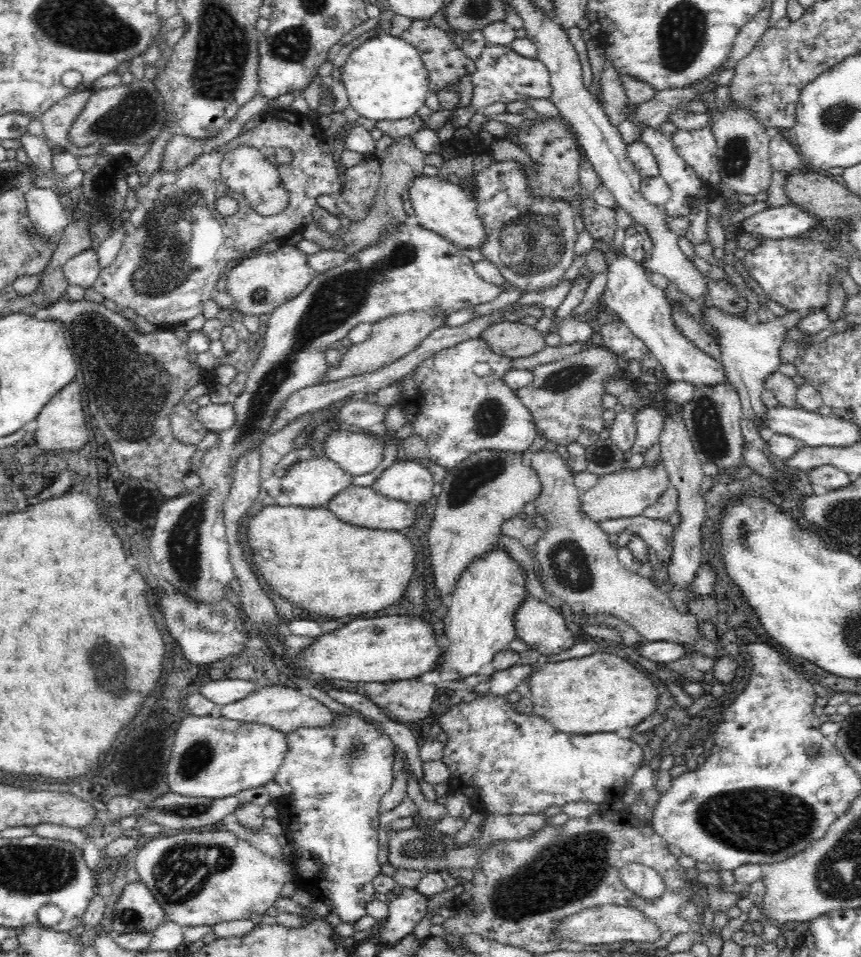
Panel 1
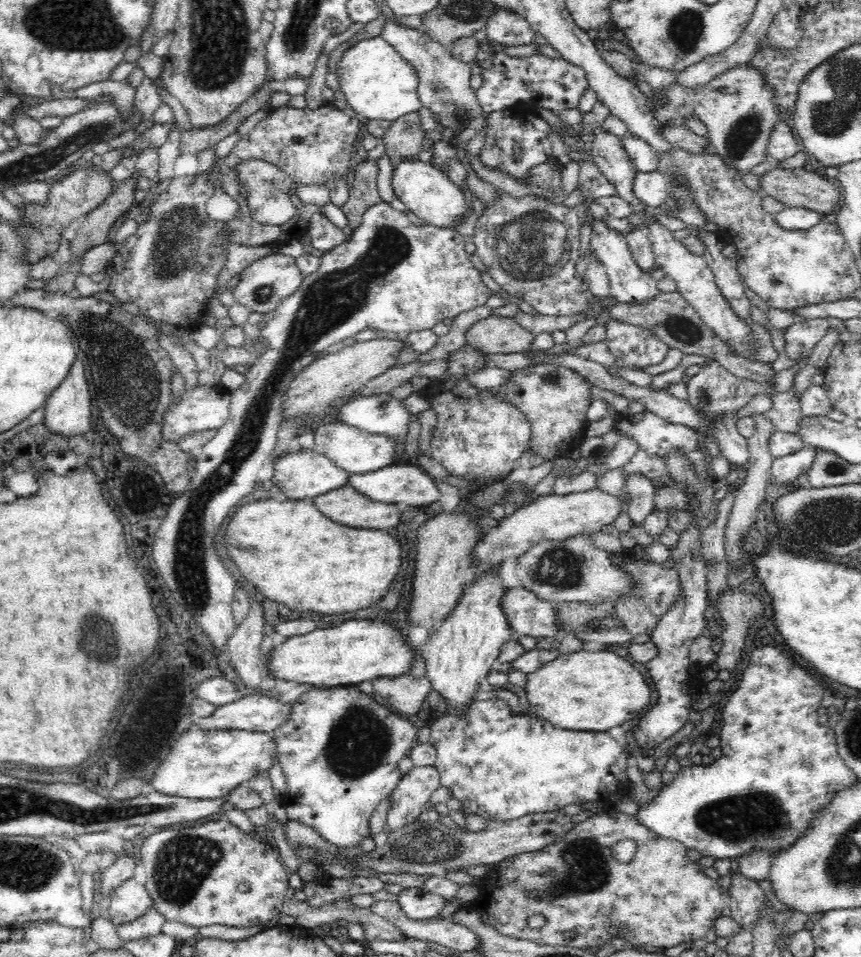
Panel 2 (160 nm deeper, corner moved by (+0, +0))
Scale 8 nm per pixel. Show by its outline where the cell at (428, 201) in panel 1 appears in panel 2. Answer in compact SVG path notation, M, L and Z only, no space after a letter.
M402 159L393 168L392 186L397 196L410 212L414 212L422 221L435 227L452 227L468 210L462 189L454 184L442 171L420 159Z

